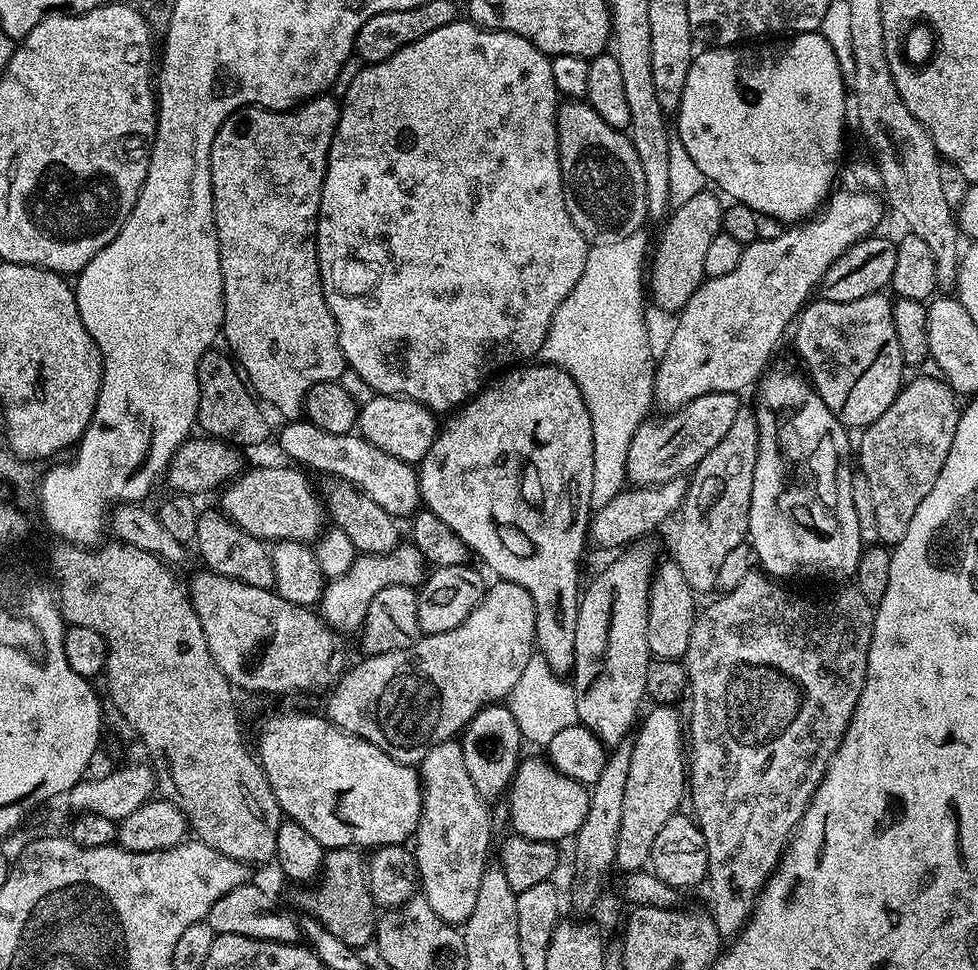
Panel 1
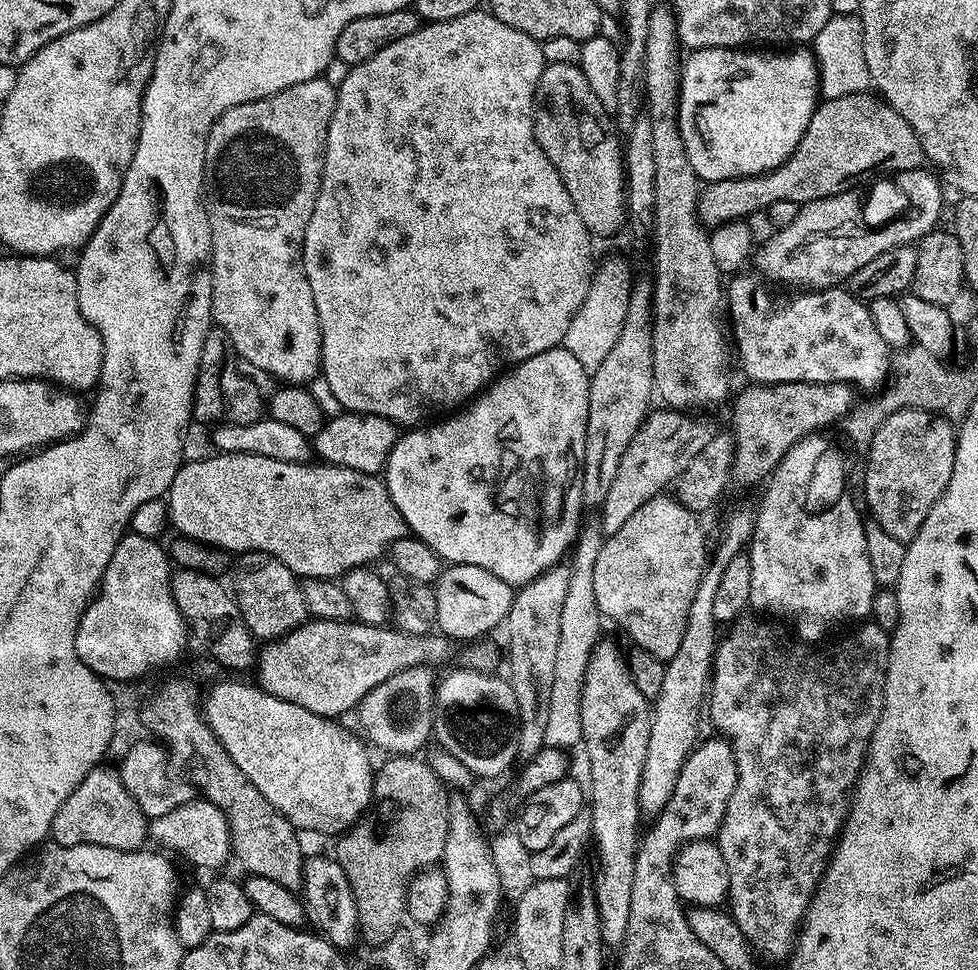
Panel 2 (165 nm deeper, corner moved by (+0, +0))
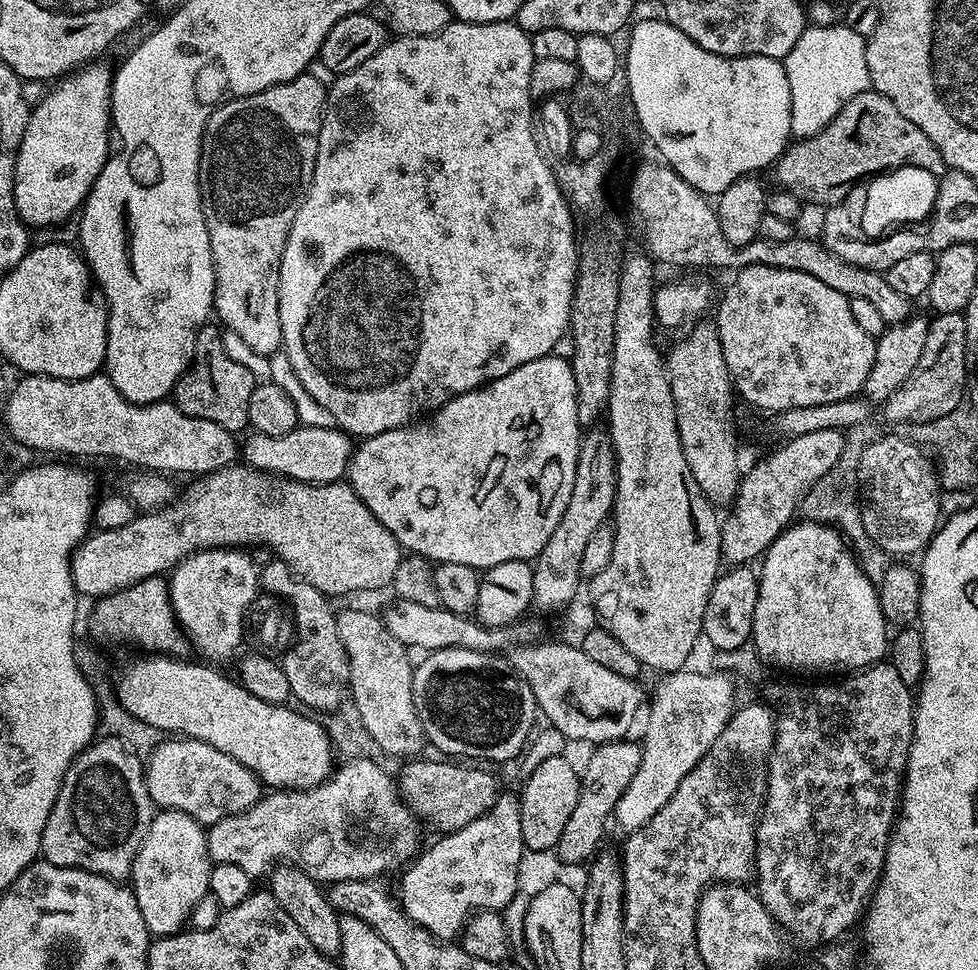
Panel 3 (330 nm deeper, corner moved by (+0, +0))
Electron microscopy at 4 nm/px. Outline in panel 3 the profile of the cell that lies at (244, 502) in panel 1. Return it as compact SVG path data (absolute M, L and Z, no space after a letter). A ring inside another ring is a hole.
M240 462L227 468L219 468L217 472L209 472L208 475L193 479L191 482L193 484L181 496L179 493L172 503L165 504L164 507L157 510L148 510L143 514L137 514L130 522L126 522L126 526L122 526L122 530L106 530L105 532L96 530L81 540L79 546L76 547L76 551L72 554L72 581L77 593L81 597L92 596L91 598L101 598L112 595L116 591L128 588L132 584L140 583L143 579L148 579L150 576L159 576L164 572L163 568L165 570L171 569L179 564L180 561L185 560L186 557L207 548L243 549L245 546L253 545L264 545L267 547L279 559L285 560L296 571L297 576L301 576L306 582L310 582L310 586L314 586L319 592L323 592L329 598L348 596L351 592L372 592L375 588L385 587L387 589L391 585L394 574L398 570L402 559L402 549L390 534L390 530L386 530L386 526L382 526L382 522L378 522L378 518L374 518L374 514L370 514L366 502L362 502L362 498L358 498L358 494L352 489L351 484L347 482L307 484L306 482L285 479L282 476L273 476L270 472L257 472L256 469L249 468ZM270 482L276 488L280 488L284 484L284 493L281 496L275 496L272 492L263 492L260 489L260 484L268 484Z

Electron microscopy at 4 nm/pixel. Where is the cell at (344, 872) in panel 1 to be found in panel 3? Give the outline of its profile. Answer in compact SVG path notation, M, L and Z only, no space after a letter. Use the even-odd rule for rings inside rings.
M412 758L405 764L408 765L401 770L400 776L398 772L398 787L401 796L421 821L429 820L430 823L437 824L441 828L439 831L444 834L456 832L462 826L474 822L474 818L486 814L490 806L494 806L496 797L502 792L501 781L495 775L472 769L464 762L432 762L425 758Z

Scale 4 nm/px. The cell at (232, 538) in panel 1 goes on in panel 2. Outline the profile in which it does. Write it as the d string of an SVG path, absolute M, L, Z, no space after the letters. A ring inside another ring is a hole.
M246 552L237 560L240 561L230 588L246 626L257 641L275 642L309 619L301 581L281 560L265 552Z

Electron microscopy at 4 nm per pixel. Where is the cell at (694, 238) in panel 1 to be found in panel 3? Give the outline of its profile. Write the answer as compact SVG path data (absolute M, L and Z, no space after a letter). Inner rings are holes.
M869 90L850 98L850 102L846 102L846 106L842 106L842 110L838 110L834 119L818 134L789 143L776 161L774 171L778 182L776 184L796 195L805 205L840 206L845 203L848 187L855 180L860 180L863 176L863 180L871 178L900 167L921 167L937 178L946 171L942 154L938 154L938 146L934 146L934 142L930 142L930 138L926 138L926 134L922 134L922 130L918 130L918 126L914 126L914 122L910 122L910 118L906 118L906 114L902 114L898 106L894 106L894 102L890 102L890 98L886 98L881 92Z

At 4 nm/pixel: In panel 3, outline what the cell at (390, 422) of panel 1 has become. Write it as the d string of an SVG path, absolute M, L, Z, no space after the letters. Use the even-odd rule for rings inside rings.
M298 426L290 430L290 434L281 436L252 434L245 444L243 441L242 460L257 472L270 472L273 476L307 484L335 484L347 473L353 451L353 437L339 427L318 429Z

